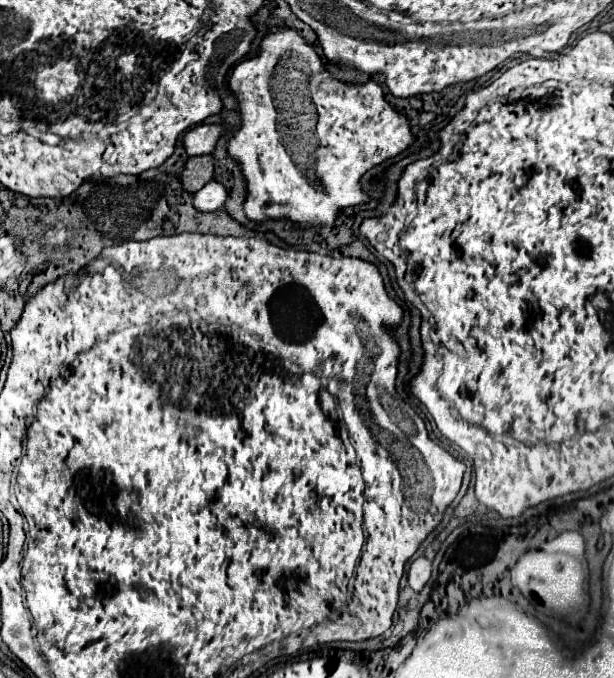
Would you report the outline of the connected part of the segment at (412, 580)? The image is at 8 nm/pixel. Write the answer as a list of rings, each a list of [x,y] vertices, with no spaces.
[[[417,558],[415,562],[411,562],[411,568],[409,568],[409,586],[415,590],[415,592],[421,592],[423,586],[427,584],[431,576],[431,562],[427,558]]]

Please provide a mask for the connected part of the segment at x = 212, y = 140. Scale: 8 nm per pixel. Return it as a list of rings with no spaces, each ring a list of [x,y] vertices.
[[[215,124],[195,126],[193,130],[189,130],[189,132],[183,136],[185,154],[187,154],[189,158],[209,154],[209,152],[215,148],[221,132],[223,132],[223,126],[215,126]]]

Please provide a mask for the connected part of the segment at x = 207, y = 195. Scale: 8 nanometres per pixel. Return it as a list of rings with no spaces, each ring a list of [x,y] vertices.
[[[207,182],[199,192],[193,194],[193,204],[199,212],[215,212],[227,200],[227,190],[217,182]]]

